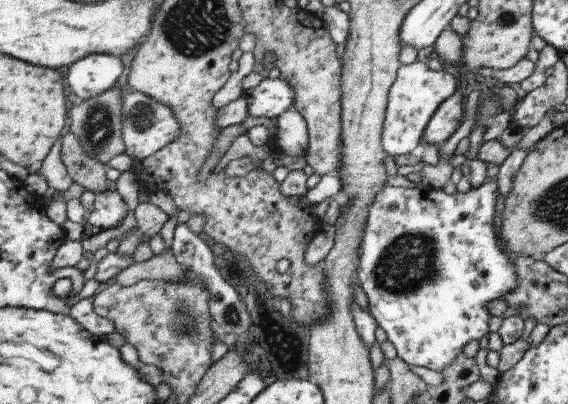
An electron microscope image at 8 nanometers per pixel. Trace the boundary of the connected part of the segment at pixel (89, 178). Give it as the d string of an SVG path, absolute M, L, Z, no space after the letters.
M68 132L62 144L62 159L73 177L73 182L80 184L85 190L98 193L105 188L105 168L99 161L89 158L81 150L77 137Z

